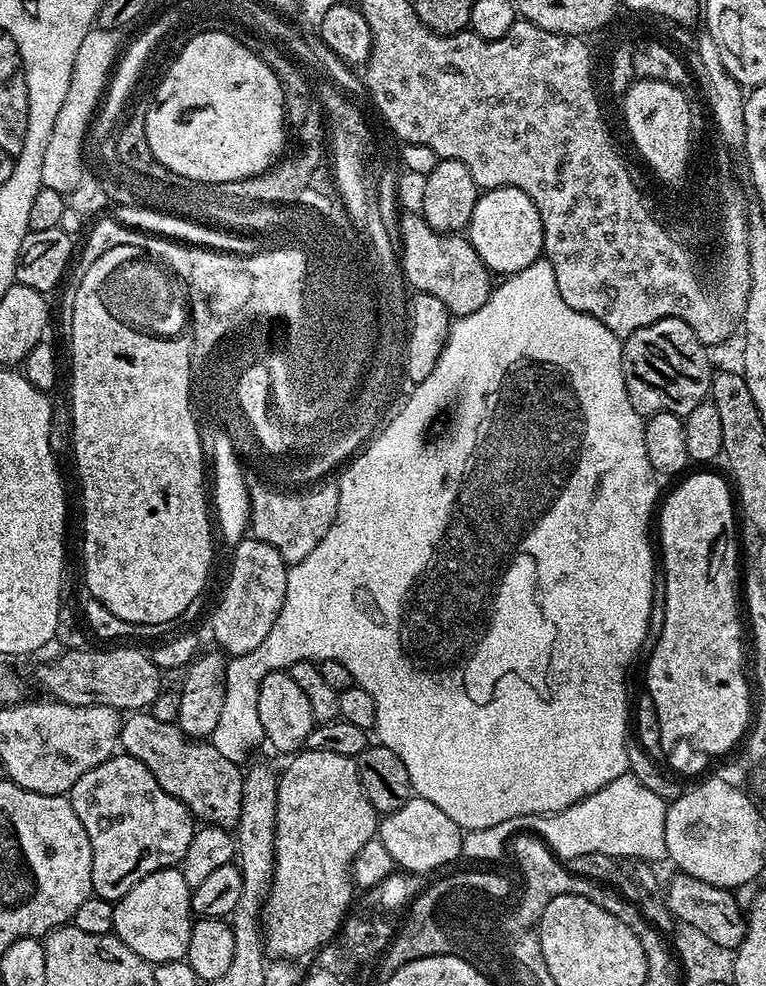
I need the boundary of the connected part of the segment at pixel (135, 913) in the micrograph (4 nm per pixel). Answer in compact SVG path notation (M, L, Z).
M179 867L159 868L146 874L126 895L115 901L112 932L134 954L155 966L171 960L183 960L188 954L188 939L192 933L192 889Z

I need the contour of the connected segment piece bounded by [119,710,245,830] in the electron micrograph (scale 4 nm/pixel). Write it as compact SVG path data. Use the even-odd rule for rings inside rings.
M136 710L129 716L132 717L129 720L127 717L120 726L119 747L127 755L138 758L138 762L142 762L142 766L146 766L146 770L150 770L150 774L154 774L158 786L162 786L162 790L166 790L166 794L181 800L201 825L235 829L239 816L242 814L245 773L242 771L241 765L230 762L230 758L222 758L222 754L218 754L218 750L211 742L197 742L195 739L186 738L176 724L158 722L158 718L154 718L151 711Z

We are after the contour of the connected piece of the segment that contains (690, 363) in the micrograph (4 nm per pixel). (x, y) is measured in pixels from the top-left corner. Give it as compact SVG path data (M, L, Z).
M678 318L659 320L623 337L624 381L634 410L644 418L659 412L687 418L694 406L709 399L712 390L714 365L708 361L708 352L698 334Z

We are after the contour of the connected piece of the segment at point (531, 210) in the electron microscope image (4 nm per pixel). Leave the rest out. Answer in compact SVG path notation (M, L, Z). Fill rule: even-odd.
M517 188L487 189L476 201L466 236L484 265L493 273L511 274L529 268L534 261L541 259L544 250L542 218L534 202Z

